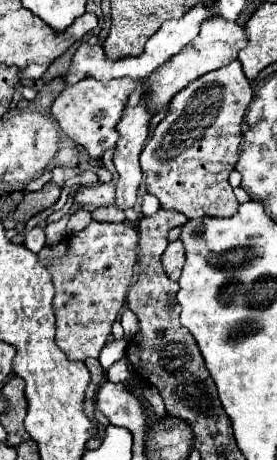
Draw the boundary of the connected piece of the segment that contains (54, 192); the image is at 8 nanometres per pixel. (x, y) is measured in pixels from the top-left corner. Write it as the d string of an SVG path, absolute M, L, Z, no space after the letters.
M53 181L47 183L41 191L25 193L25 199L17 207L17 219L25 221L27 217L37 215L41 209L47 209L47 207L55 205L55 201L59 199L59 195L61 195L61 189Z

